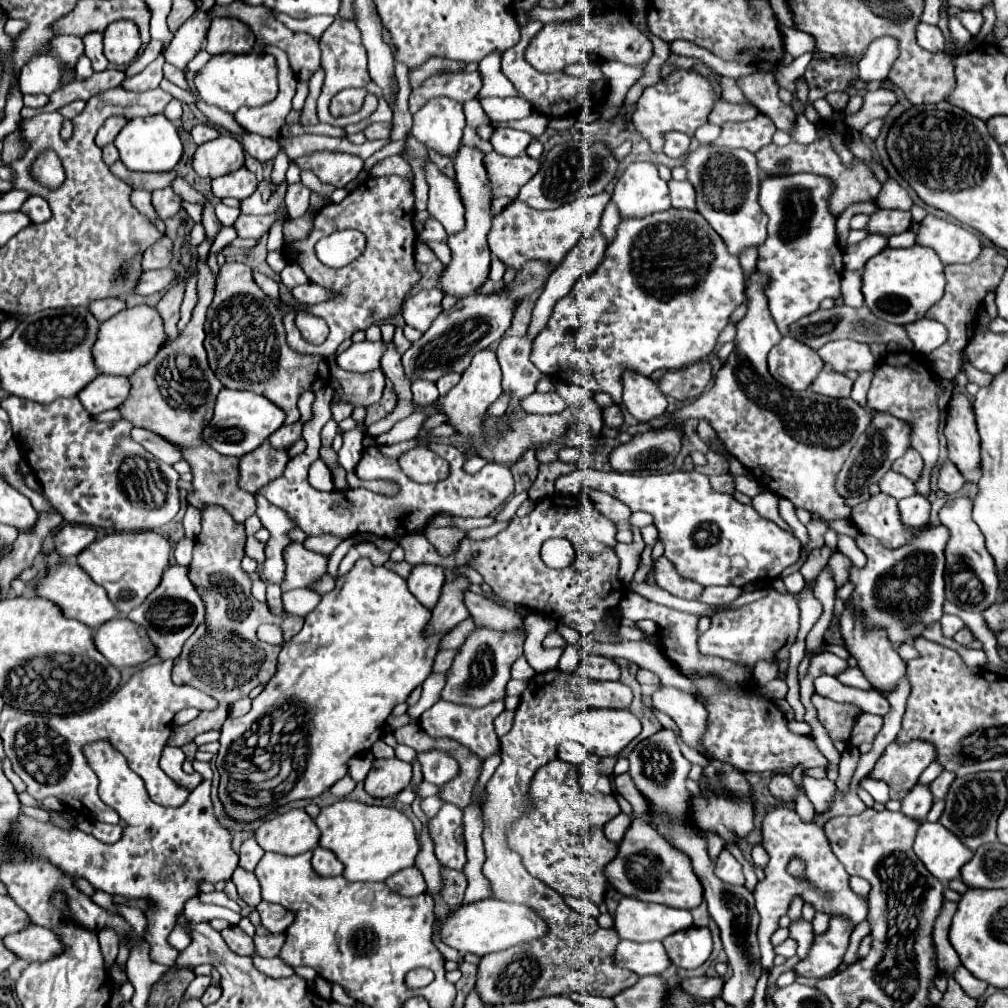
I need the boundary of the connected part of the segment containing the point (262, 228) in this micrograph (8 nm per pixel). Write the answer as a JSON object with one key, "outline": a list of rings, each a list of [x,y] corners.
{"outline":[[[280,204],[280,208],[276,212],[266,214],[266,216],[244,216],[244,214],[240,214],[238,220],[234,222],[234,228],[238,232],[238,238],[262,238],[264,234],[270,232],[274,222],[278,222],[280,218],[288,220],[286,204]]]}

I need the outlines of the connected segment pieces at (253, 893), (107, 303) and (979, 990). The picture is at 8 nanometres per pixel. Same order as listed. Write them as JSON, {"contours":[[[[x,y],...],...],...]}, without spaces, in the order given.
{"contours":[[[[236,868],[234,876],[232,876],[232,882],[236,884],[238,888],[238,894],[240,898],[248,904],[248,906],[258,906],[260,904],[260,882],[256,880],[256,876],[252,872],[246,872],[244,868]]],[[[106,298],[106,300],[96,300],[96,302],[90,302],[88,304],[90,312],[94,314],[94,318],[98,322],[104,322],[108,318],[112,318],[114,314],[118,314],[120,310],[126,308],[126,302],[118,300],[118,298]]],[[[960,966],[960,968],[956,970],[954,978],[956,978],[956,982],[962,986],[962,990],[964,990],[968,996],[972,996],[972,998],[980,998],[980,996],[986,992],[986,988],[988,988],[986,982],[974,978],[964,966]]]]}

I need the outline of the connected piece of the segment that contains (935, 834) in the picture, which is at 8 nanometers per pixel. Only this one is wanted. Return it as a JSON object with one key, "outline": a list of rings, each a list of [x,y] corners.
{"outline":[[[940,822],[920,824],[914,840],[914,852],[926,870],[944,884],[958,878],[960,868],[972,858],[972,850]]]}

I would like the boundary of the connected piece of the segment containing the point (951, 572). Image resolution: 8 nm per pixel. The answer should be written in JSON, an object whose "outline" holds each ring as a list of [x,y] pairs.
{"outline":[[[968,496],[950,498],[938,512],[940,524],[948,528],[950,538],[944,550],[946,556],[946,598],[968,612],[984,612],[988,606],[996,604],[998,600],[998,576],[984,546],[984,536],[980,534],[976,522],[972,520],[972,500]]]}

